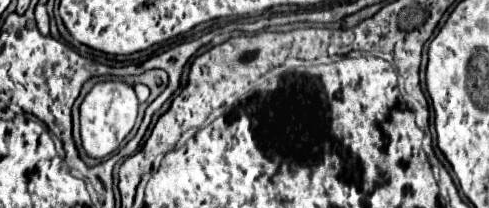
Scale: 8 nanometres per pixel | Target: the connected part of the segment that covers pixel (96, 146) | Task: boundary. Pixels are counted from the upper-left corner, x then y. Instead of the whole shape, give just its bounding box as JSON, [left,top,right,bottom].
[81,80,137,158]

